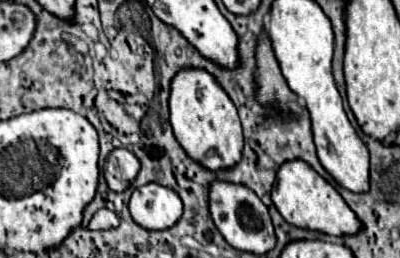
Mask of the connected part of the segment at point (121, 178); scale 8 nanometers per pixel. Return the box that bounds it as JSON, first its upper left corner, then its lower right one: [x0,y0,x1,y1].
[104,149,140,193]

